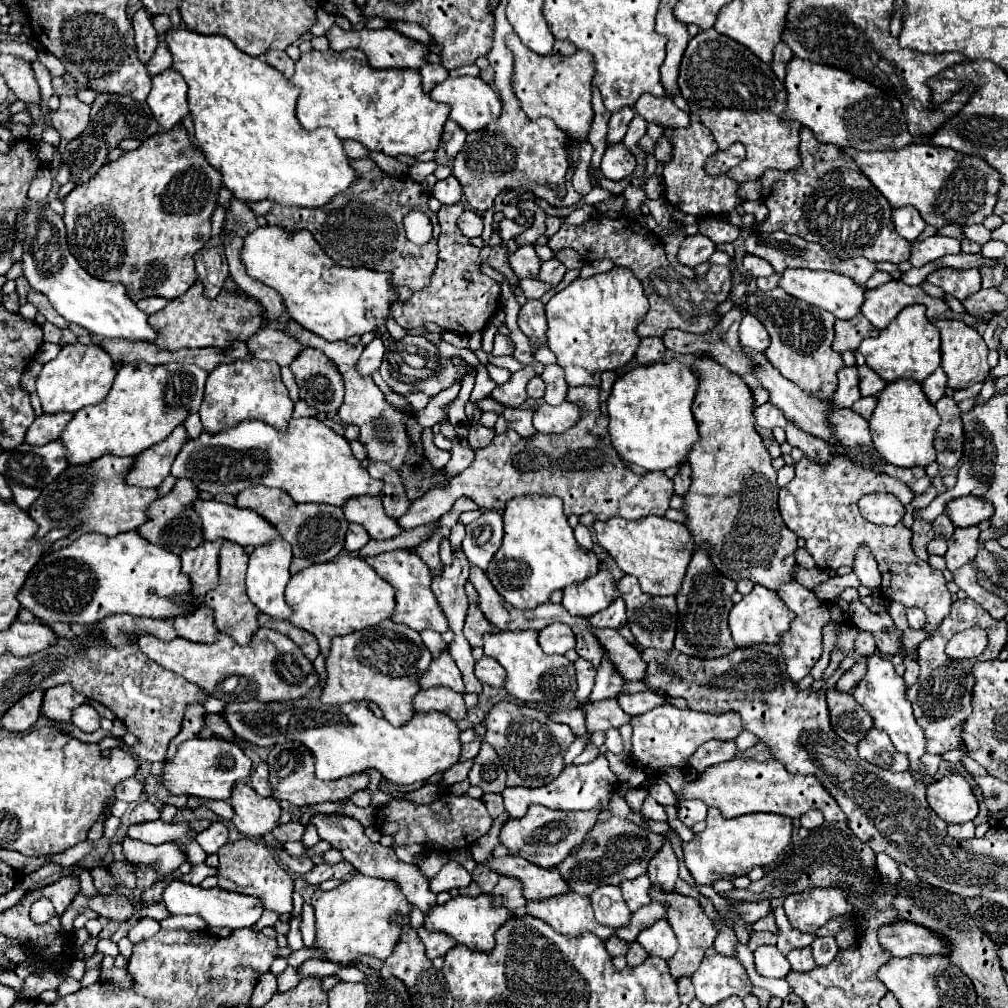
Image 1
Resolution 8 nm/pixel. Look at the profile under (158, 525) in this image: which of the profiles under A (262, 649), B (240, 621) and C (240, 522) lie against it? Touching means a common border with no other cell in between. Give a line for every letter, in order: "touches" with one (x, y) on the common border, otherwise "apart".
A: apart
B: apart
C: touches (199, 517)

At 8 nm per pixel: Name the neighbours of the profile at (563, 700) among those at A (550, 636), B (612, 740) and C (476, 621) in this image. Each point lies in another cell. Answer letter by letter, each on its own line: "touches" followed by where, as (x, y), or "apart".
A: touches (543, 650)
B: apart
C: touches (483, 636)

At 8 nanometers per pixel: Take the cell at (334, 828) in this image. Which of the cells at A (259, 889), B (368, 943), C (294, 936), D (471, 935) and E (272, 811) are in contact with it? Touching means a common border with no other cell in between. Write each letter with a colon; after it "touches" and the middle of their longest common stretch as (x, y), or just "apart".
A: apart
B: touches (388, 879)
C: apart
D: touches (431, 910)
E: apart

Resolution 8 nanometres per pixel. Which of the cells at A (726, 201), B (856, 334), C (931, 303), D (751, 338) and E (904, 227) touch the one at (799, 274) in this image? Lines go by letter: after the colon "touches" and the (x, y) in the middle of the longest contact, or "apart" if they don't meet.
A: apart
B: touches (848, 319)
C: touches (863, 301)
D: apart
E: apart

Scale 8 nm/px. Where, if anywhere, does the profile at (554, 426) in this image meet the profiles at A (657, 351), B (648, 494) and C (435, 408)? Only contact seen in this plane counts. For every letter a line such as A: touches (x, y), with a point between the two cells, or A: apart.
A: apart
B: touches (575, 422)
C: apart

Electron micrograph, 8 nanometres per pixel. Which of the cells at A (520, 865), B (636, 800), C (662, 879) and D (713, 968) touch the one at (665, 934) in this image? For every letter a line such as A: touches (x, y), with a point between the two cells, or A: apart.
A: apart
B: apart
C: apart
D: apart

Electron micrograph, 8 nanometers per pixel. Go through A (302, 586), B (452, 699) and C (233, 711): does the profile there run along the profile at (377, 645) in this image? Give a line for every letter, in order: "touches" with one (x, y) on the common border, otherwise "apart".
A: touches (354, 631)
B: touches (413, 701)
C: touches (340, 703)

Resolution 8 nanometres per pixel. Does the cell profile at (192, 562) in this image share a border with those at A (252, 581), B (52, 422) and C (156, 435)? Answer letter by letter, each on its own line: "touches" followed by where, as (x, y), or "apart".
A: apart
B: apart
C: apart

